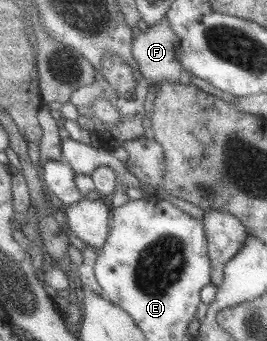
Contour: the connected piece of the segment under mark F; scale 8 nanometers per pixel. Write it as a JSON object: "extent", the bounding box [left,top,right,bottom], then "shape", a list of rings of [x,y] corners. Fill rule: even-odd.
{"extent":[132,16,182,87],"shape":[[[165,16],[133,39],[132,57],[138,72],[152,87],[163,82],[178,82],[182,71],[178,61],[178,42]]]}

